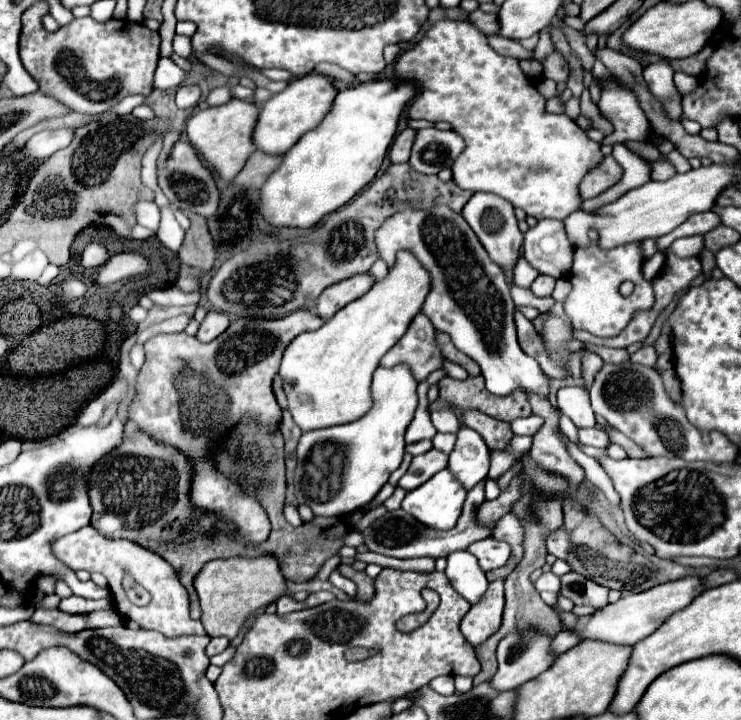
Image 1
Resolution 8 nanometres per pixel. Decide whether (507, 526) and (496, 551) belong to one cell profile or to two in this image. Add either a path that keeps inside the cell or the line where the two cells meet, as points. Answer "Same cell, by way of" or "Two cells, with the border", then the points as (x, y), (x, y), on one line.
Two cells, with the border (486, 573), (505, 566), (511, 555), (509, 544), (492, 536)

